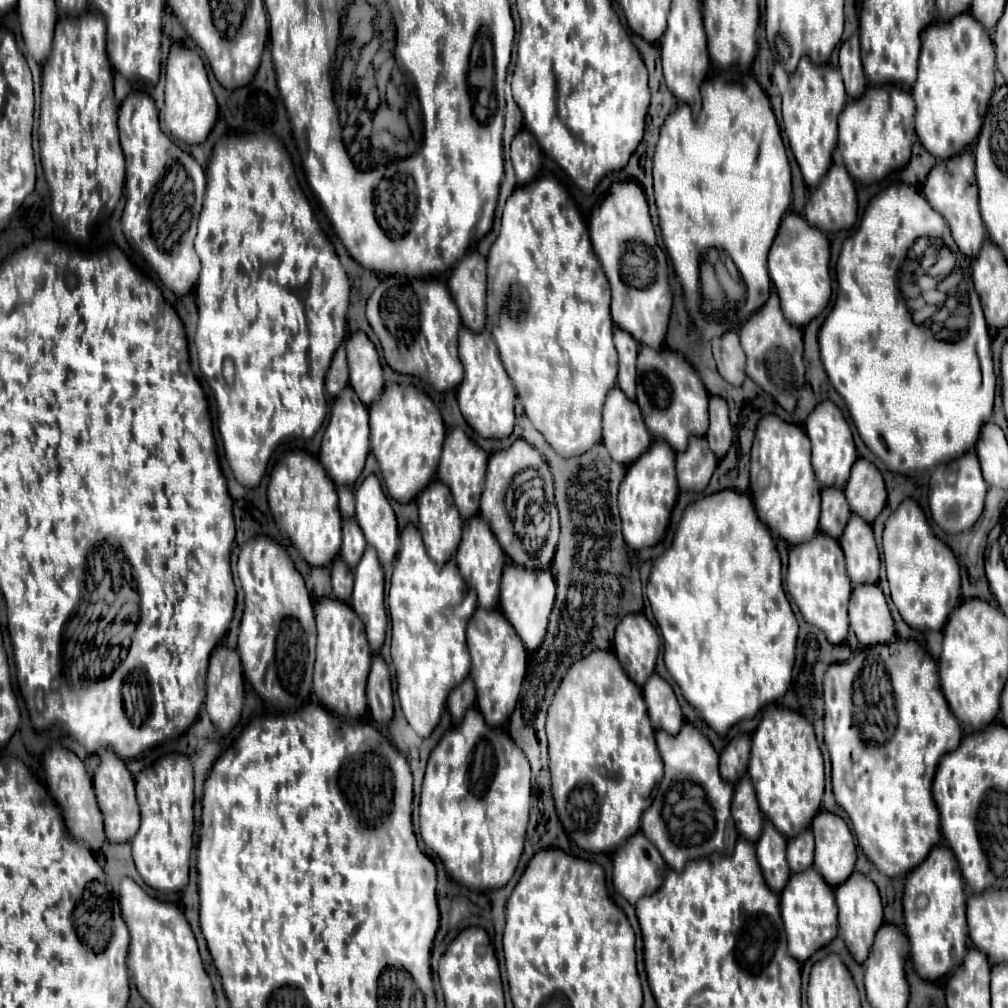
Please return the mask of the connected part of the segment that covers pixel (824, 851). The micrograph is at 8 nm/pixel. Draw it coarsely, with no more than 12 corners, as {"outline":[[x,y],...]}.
{"outline":[[828,811],[814,817],[814,867],[830,887],[854,873],[854,837]]}

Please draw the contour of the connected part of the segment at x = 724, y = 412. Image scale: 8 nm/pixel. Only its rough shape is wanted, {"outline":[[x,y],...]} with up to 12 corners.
{"outline":[[710,397],[706,439],[718,459],[734,439],[728,405]]}

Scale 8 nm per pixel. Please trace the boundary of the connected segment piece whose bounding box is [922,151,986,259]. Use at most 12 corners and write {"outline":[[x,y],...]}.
{"outline":[[964,151],[934,167],[926,201],[950,223],[968,257],[986,229],[978,209],[974,157]]}

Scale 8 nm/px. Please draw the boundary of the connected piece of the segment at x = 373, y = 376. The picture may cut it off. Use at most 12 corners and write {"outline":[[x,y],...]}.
{"outline":[[364,333],[346,341],[350,387],[370,407],[384,389],[378,351]]}

